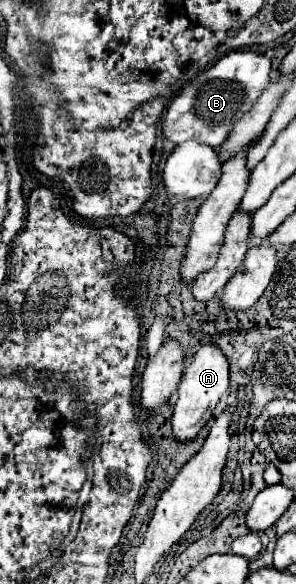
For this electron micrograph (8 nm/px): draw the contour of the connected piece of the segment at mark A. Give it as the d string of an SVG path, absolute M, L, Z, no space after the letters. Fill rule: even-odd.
M203 345L193 359L187 363L187 369L181 377L179 383L179 397L173 407L173 417L171 417L171 427L173 427L173 437L181 443L187 445L195 441L199 431L205 427L205 423L213 417L213 411L221 397L229 391L229 363L225 355L213 347L213 345Z

